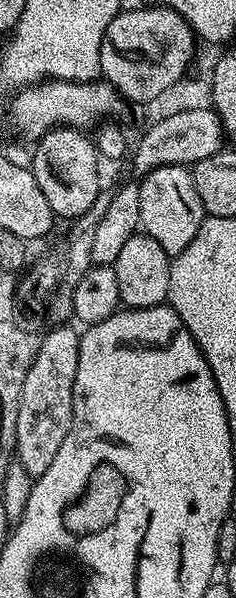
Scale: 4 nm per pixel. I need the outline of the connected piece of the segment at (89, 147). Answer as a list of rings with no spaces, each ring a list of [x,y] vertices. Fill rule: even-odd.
[[[57,128],[46,131],[35,143],[30,169],[57,219],[81,218],[102,189],[98,176],[101,156],[97,153],[95,141],[84,134],[87,133],[80,128]]]

